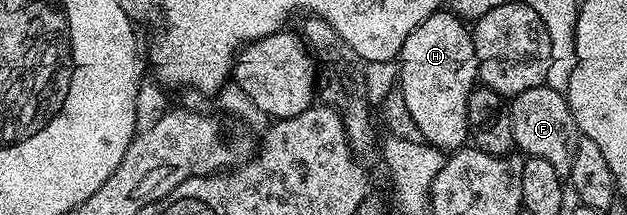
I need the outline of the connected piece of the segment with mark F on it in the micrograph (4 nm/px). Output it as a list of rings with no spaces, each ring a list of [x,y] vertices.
[[[544,84],[537,88],[529,88],[529,92],[516,94],[514,98],[510,99],[509,105],[511,108],[511,119],[513,120],[513,140],[516,147],[520,151],[523,149],[524,155],[546,160],[556,170],[559,178],[570,179],[571,169],[573,168],[573,156],[577,156],[577,144],[581,135],[577,120],[571,114],[564,91],[555,90],[553,87]]]

